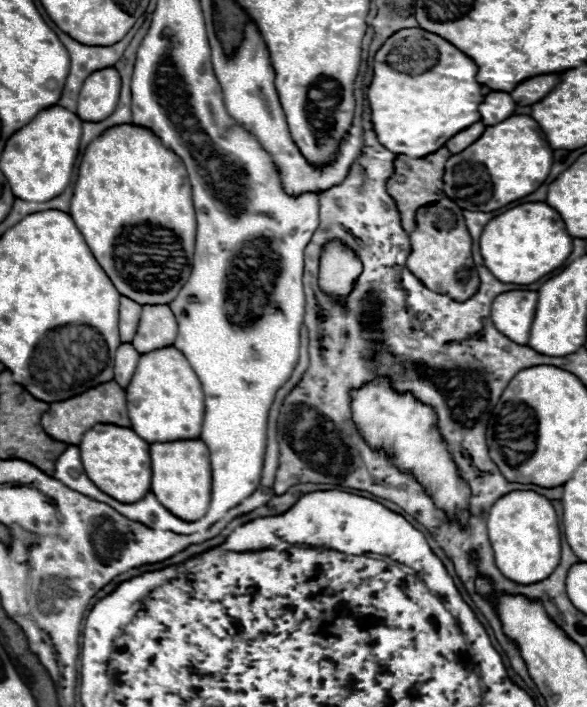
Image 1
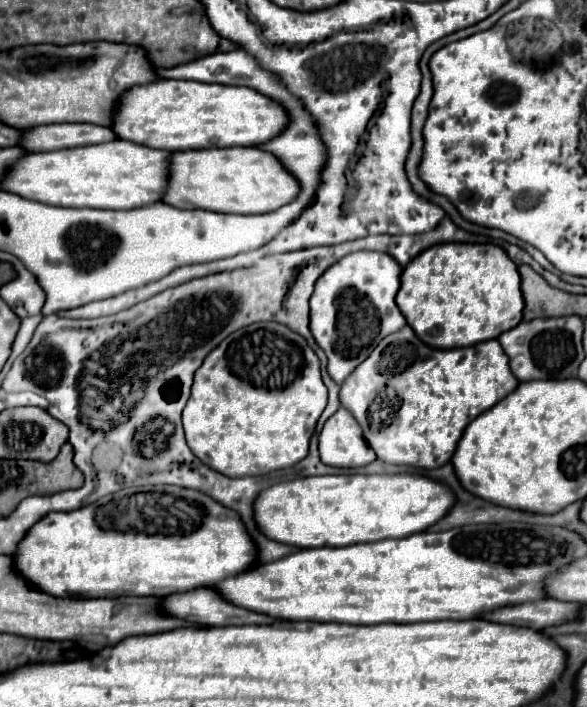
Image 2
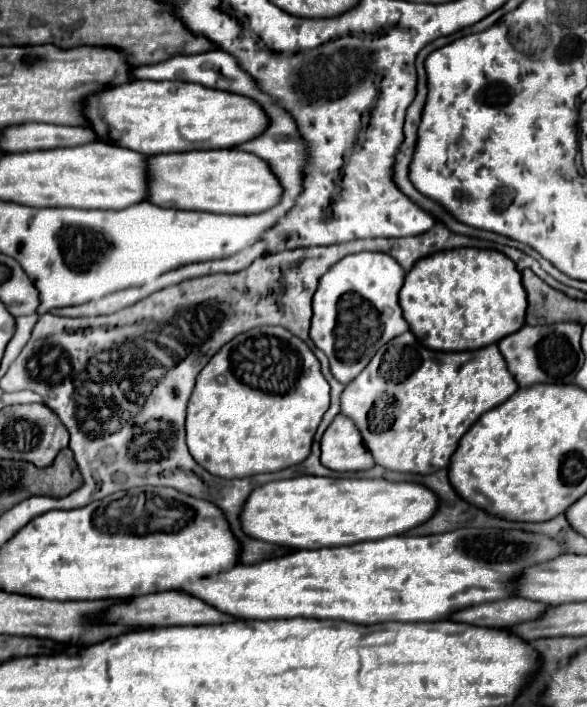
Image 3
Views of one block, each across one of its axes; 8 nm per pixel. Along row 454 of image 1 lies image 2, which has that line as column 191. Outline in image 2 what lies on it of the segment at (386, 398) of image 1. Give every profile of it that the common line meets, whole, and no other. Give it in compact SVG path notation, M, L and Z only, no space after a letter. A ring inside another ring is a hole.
M256 322L230 334L196 370L192 396L182 412L186 442L200 462L224 476L262 476L306 458L310 436L326 402L328 388L320 378L320 362L306 340L284 324Z

